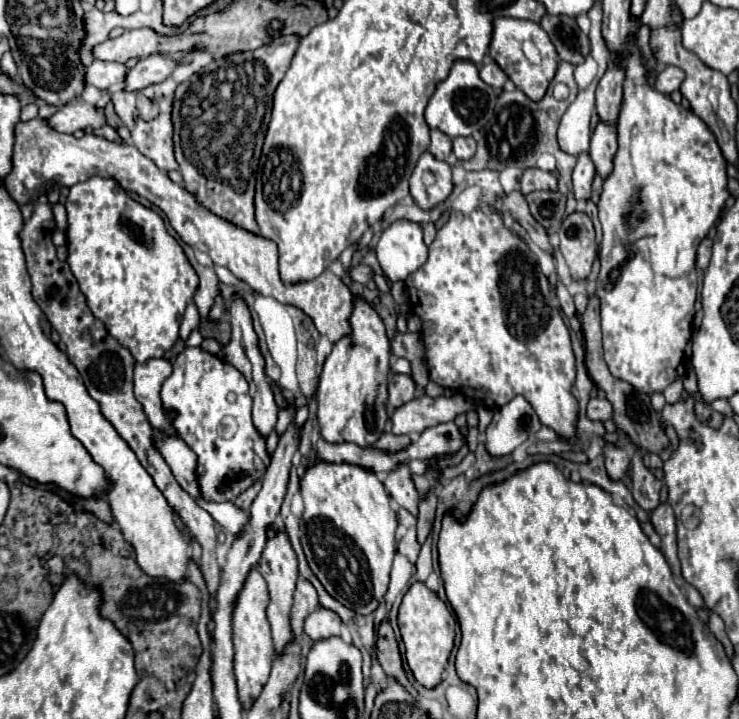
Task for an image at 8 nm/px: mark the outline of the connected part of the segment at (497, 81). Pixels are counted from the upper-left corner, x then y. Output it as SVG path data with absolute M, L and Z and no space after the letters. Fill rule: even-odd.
M497 63L481 65L479 75L481 75L481 79L483 79L487 85L491 85L491 87L495 87L495 89L501 89L501 87L503 87L503 83L507 81L507 75L499 69L499 65L497 65Z

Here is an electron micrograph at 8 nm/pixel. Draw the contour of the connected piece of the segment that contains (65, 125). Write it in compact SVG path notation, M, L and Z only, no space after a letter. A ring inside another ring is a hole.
M75 101L71 105L63 105L55 115L45 119L45 123L59 133L75 133L89 127L101 127L105 123L105 117L101 109L85 101Z

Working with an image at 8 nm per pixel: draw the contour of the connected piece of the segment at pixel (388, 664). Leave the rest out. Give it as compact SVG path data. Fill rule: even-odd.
M383 623L379 627L379 641L377 641L377 659L383 667L385 673L389 673L391 677L395 677L413 697L419 697L417 689L409 683L407 673L403 669L403 659L401 659L401 651L399 651L399 643L395 639L395 633L391 629L389 623Z

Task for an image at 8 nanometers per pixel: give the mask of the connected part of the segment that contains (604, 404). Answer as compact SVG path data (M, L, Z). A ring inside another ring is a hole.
M589 399L587 403L587 419L591 421L605 421L611 419L613 407L607 399Z

